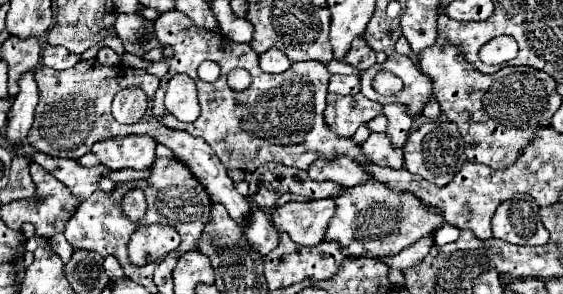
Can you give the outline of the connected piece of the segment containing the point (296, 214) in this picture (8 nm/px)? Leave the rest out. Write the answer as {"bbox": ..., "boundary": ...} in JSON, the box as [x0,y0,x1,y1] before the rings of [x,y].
{"bbox":[271,198,337,246],"boundary":[[[333,198],[309,200],[309,202],[287,202],[275,208],[271,220],[275,228],[287,232],[293,242],[301,246],[315,246],[323,240],[325,228],[337,210]]]}

